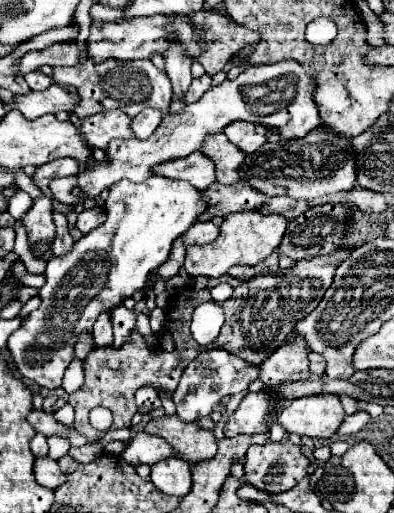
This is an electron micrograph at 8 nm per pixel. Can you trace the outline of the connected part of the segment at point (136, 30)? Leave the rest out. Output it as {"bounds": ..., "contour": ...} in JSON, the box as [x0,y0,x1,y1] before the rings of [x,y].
{"bounds":[88,16,198,64],"contour":[[[144,16],[144,18],[118,18],[112,22],[92,20],[90,38],[88,38],[88,58],[96,64],[114,58],[114,60],[138,60],[150,58],[152,52],[164,54],[168,50],[168,40],[164,40],[164,32],[176,32],[182,40],[182,46],[188,50],[192,58],[198,56],[198,42],[190,24],[186,24],[186,16]]]}

